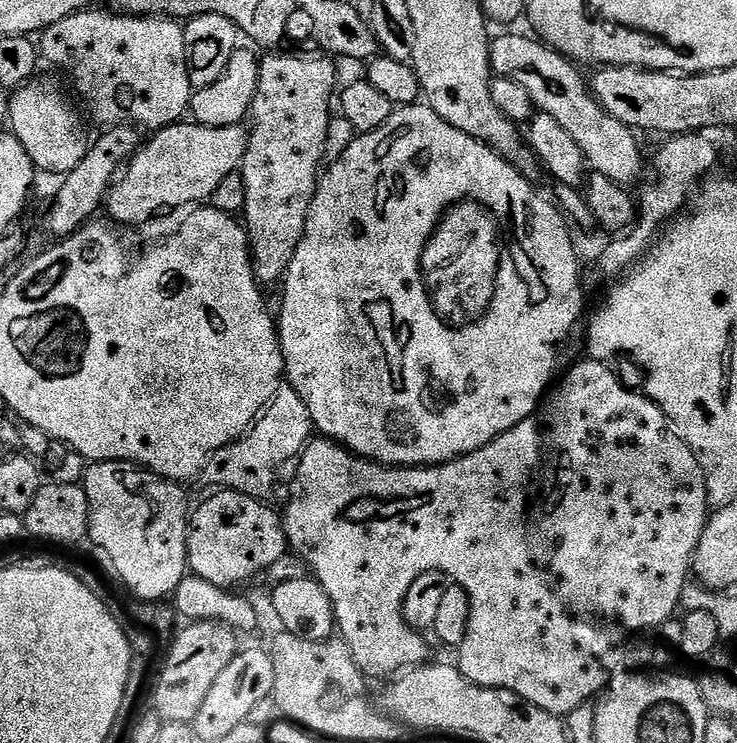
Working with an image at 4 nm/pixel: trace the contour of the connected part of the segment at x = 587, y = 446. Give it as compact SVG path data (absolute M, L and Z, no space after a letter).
M584 358L581 364L576 364L569 370L568 377L566 377L566 372L563 379L559 381L559 384L561 383L560 389L558 389L558 384L555 391L543 401L542 406L537 408L530 418L518 422L518 426L514 426L509 432L503 432L501 436L494 437L486 446L482 446L478 450L474 450L465 456L460 456L456 460L450 460L447 464L434 464L431 466L385 466L376 463L374 460L365 460L363 456L343 448L340 444L337 444L335 440L312 438L308 444L305 445L303 451L300 452L298 456L298 463L300 462L300 465L297 466L296 473L292 476L292 489L288 492L288 505L282 508L284 532L288 536L289 549L296 552L307 562L311 575L320 583L322 590L326 590L326 594L330 598L332 609L336 615L336 626L339 635L348 643L350 654L365 677L388 676L391 672L397 671L396 673L399 673L401 670L411 670L417 666L423 665L425 661L429 659L428 644L424 641L425 637L406 622L406 618L404 617L404 599L406 598L406 590L410 590L410 586L414 586L414 578L418 574L426 574L430 570L438 570L439 572L447 574L453 583L462 586L462 588L466 590L470 598L470 621L467 626L466 637L460 644L456 654L458 655L458 661L456 662L463 676L472 684L481 685L484 688L502 688L506 689L508 692L514 692L532 705L546 710L550 715L559 716L561 718L567 717L570 710L583 707L586 703L591 701L589 699L592 696L593 698L597 697L605 689L605 686L616 670L614 669L616 664L618 666L622 649L632 635L643 633L640 632L643 628L659 629L667 620L671 620L677 615L678 609L680 608L682 590L690 582L690 577L693 575L692 559L696 553L696 547L702 538L704 527L708 525L708 517L710 515L708 483L704 477L702 466L698 466L698 458L694 458L690 446L686 446L684 439L674 431L672 423L666 418L666 414L662 414L662 410L659 406L656 405L654 401L648 399L643 391L637 390L637 392L635 392L634 389L627 388L608 367L609 365L607 363L591 358Z

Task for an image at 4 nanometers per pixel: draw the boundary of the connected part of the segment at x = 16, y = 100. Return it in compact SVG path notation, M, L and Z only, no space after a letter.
M38 81L21 85L11 95L8 124L41 173L65 176L73 172L84 158L90 140L87 140L80 118L65 96L52 85Z

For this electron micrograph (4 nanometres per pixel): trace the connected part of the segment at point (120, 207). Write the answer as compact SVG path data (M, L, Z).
M177 122L155 131L151 135L153 137L147 143L145 141L127 161L122 175L109 188L106 197L106 212L108 208L107 215L113 221L129 220L132 224L144 224L155 212L160 212L163 208L187 209L189 206L211 201L214 190L218 190L218 186L222 183L222 178L239 169L248 145L245 125L202 127L195 122L184 123Z

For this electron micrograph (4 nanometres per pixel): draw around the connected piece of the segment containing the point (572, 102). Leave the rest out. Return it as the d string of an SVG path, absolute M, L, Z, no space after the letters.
M500 36L491 41L493 73L524 87L533 105L539 111L550 114L550 118L555 118L558 126L562 126L562 130L578 142L592 172L606 174L606 178L614 182L632 186L644 168L644 156L636 141L637 133L618 122L618 118L611 116L597 102L589 81L580 77L581 69L573 61L548 47L543 40L528 36Z

